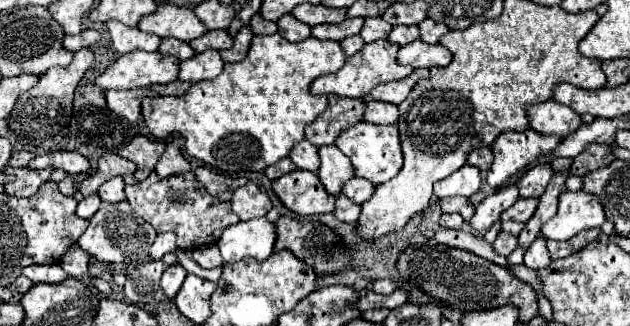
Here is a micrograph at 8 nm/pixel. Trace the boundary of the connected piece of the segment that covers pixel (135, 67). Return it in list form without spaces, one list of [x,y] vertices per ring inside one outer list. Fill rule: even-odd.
[[[131,51],[121,55],[95,79],[95,85],[107,89],[135,89],[153,83],[171,83],[177,79],[179,59],[171,55],[159,55],[157,51]]]

